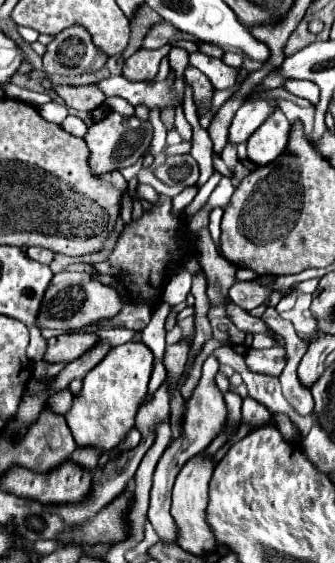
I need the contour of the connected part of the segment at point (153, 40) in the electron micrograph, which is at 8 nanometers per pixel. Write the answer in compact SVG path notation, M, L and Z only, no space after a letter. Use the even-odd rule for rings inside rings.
M156 23L156 25L148 31L148 35L144 37L142 49L160 49L160 47L168 45L170 39L172 39L174 35L178 35L178 33L180 33L180 31L178 31L174 25L170 25L170 23Z

